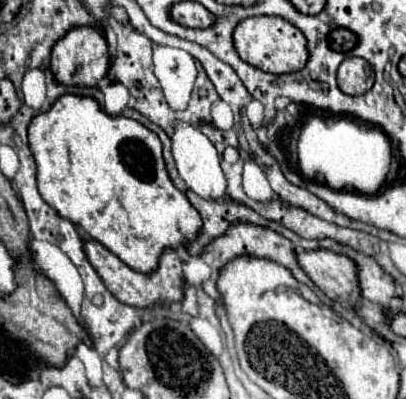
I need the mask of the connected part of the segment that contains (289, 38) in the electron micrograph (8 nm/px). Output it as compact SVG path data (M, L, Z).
M246 17L234 29L234 47L242 61L280 75L280 73L294 73L306 65L308 49L304 35L282 17Z

